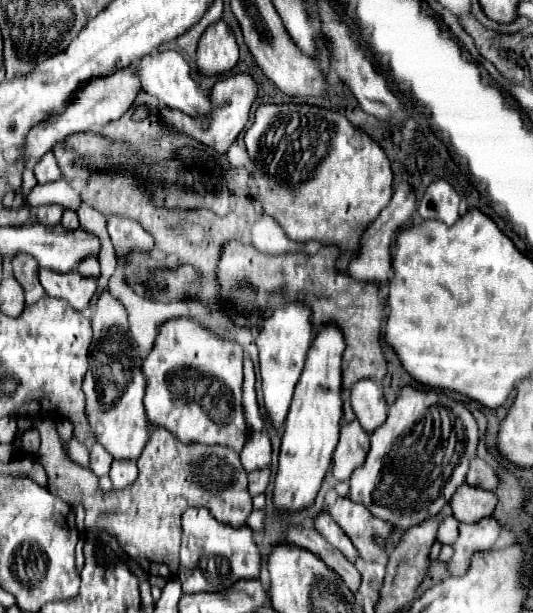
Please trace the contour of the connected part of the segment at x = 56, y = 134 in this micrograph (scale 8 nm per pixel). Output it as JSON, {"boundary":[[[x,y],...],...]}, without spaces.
{"boundary":[[[130,66],[116,70],[110,76],[98,76],[92,78],[66,106],[66,110],[58,116],[46,118],[46,122],[40,122],[34,130],[30,130],[26,138],[26,146],[22,148],[24,164],[38,162],[44,152],[52,150],[52,146],[60,140],[64,140],[68,134],[74,132],[100,132],[108,122],[118,120],[124,112],[128,112],[134,106],[134,98],[138,94],[138,78],[134,78],[134,70]]]}

